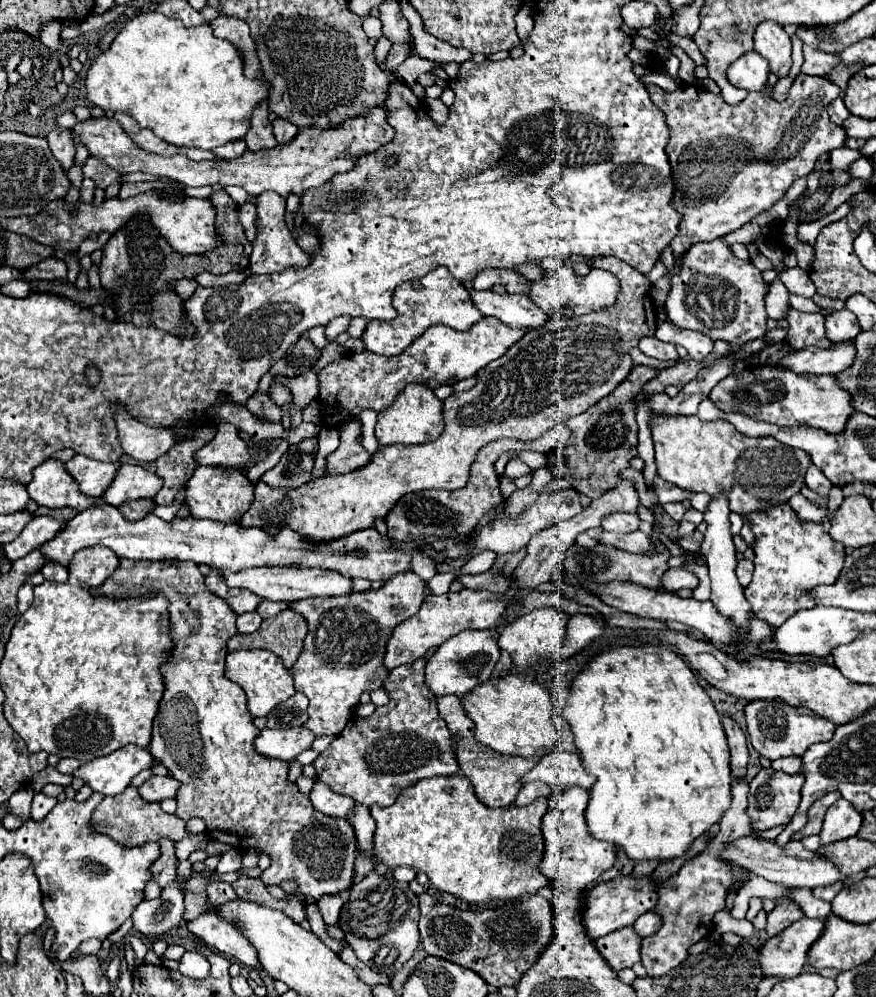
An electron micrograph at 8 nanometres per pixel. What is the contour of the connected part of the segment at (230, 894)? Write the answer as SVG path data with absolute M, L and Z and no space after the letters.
M215 879L215 881L211 881L209 887L207 887L207 897L209 897L209 901L211 901L213 905L221 905L221 903L233 899L233 897L235 897L235 891L233 891L233 887L231 887L229 883Z

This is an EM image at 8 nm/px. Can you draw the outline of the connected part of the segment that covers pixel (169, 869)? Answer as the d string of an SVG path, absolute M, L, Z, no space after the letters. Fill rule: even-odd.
M161 839L159 841L161 855L151 867L151 879L163 889L171 881L171 873L177 873L178 860L175 854L173 841Z

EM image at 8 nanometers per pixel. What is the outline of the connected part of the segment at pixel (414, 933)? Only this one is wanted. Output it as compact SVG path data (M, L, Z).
M371 871L347 893L347 901L343 903L339 917L339 927L345 931L345 941L369 969L375 973L387 973L391 977L413 957L419 945L417 921L417 895L409 889L409 885Z

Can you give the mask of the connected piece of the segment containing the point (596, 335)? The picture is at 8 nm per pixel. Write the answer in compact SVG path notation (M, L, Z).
M599 257L593 259L593 267L611 271L621 281L617 303L609 309L595 311L589 315L573 319L553 319L547 321L543 329L527 331L525 337L515 343L515 347L511 347L503 357L491 361L477 373L475 387L471 387L469 391L453 393L443 401L445 429L435 441L427 441L413 447L381 447L375 455L371 455L371 461L363 469L355 469L351 473L335 477L311 479L309 483L297 489L271 489L269 485L263 485L263 481L259 481L255 485L255 501L239 523L243 523L245 527L267 529L267 533L279 533L279 529L287 527L295 529L295 533L303 533L303 537L311 537L311 541L333 541L335 537L345 537L355 529L369 529L375 525L375 519L385 519L387 513L391 513L391 509L395 507L395 501L399 501L399 497L407 493L423 489L463 489L463 485L467 485L471 461L475 461L483 445L501 437L519 441L539 439L551 427L587 411L599 399L607 397L621 381L627 379L627 373L631 373L633 369L629 349L637 347L641 337L655 333L656 306L652 303L650 283L647 283L645 275L631 269L631 265L627 265L625 261L619 261L615 257Z

